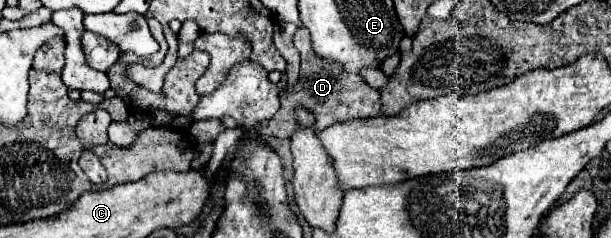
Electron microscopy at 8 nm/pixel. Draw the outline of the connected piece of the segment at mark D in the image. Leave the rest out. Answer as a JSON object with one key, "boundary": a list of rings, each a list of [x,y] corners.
{"boundary":[[[298,28],[298,32],[294,34],[294,46],[298,48],[302,62],[300,62],[300,82],[296,84],[296,88],[286,88],[280,96],[282,106],[278,110],[278,114],[268,120],[262,122],[262,136],[266,138],[290,138],[290,134],[294,132],[294,124],[296,124],[296,116],[294,110],[298,106],[304,106],[308,110],[312,110],[316,114],[316,128],[324,130],[328,126],[332,126],[334,122],[344,122],[344,120],[356,120],[356,118],[376,118],[382,116],[382,102],[380,102],[380,92],[370,88],[362,76],[358,74],[346,74],[338,64],[328,62],[320,56],[314,54],[312,46],[310,46],[310,36],[306,28]]]}

